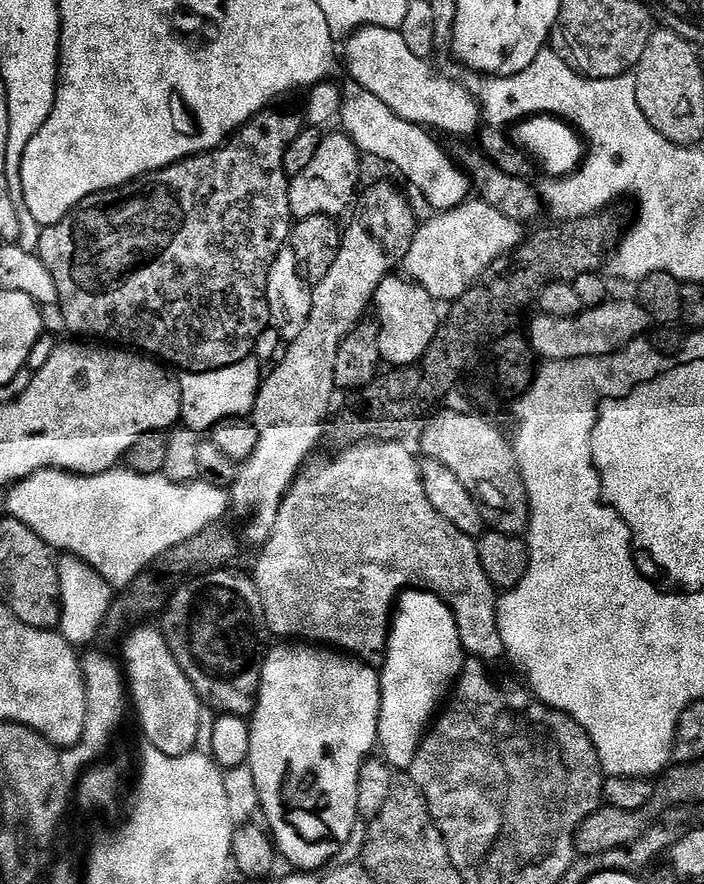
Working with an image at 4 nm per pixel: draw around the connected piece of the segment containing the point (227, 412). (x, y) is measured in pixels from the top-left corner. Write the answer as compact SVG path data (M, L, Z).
M249 358L213 372L183 373L178 380L183 427L197 434L204 434L233 418L247 417L260 394L262 371L259 367L261 365L255 359Z

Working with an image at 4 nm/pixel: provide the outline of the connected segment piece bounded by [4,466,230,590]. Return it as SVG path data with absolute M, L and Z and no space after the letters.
M117 466L102 474L78 476L74 472L61 472L59 468L44 468L17 480L7 489L4 508L9 517L34 530L42 542L46 542L60 554L71 554L86 562L96 573L111 584L113 589L128 587L166 550L202 534L202 530L219 525L230 512L230 496L225 489L208 483L203 478L192 483L179 484L163 474L138 474L126 466Z

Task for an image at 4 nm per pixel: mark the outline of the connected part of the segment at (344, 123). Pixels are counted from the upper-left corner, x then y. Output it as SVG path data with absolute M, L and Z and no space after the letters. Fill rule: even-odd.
M353 80L347 83L343 85L342 110L338 122L344 134L350 137L363 155L392 164L434 208L433 211L448 212L469 199L471 180L434 140L435 135L429 129L399 118L360 83Z

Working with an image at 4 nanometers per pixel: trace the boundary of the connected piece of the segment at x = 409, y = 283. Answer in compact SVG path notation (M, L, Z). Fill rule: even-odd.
M389 274L385 277L376 291L374 312L380 315L376 337L381 361L392 368L406 368L418 363L426 354L430 342L434 342L436 332L440 329L442 312L436 309L439 308L438 301L426 294L422 286L403 275L396 275Z

